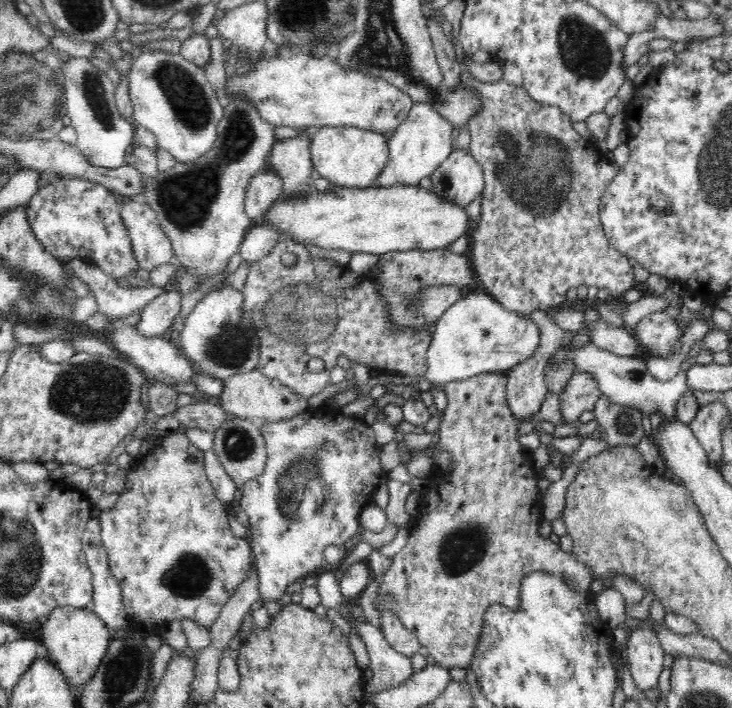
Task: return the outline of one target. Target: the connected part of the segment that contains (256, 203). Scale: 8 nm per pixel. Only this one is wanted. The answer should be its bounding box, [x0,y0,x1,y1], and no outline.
[244,168,283,221]

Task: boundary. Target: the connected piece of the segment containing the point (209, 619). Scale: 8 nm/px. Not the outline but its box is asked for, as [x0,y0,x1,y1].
[100,432,255,628]

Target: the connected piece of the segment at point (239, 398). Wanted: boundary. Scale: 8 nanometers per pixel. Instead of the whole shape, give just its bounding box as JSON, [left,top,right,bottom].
[213,370,310,423]

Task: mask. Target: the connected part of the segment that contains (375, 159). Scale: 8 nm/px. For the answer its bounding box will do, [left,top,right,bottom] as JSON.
[309,126,389,187]

